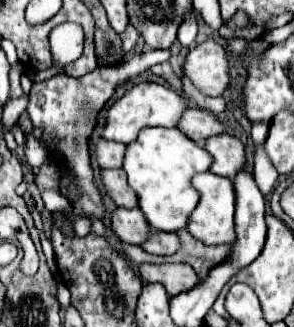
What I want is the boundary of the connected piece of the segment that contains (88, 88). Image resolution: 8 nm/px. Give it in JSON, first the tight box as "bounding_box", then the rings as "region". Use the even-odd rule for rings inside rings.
{"bounding_box":[26,51,170,217],"region":[[[170,51],[136,53],[136,55],[132,55],[132,59],[124,59],[116,67],[98,67],[78,79],[68,77],[68,75],[54,75],[46,81],[32,85],[26,111],[28,111],[34,127],[44,127],[44,135],[56,135],[60,139],[60,149],[62,149],[64,157],[56,163],[70,169],[80,183],[82,195],[76,203],[72,203],[72,211],[76,215],[94,215],[94,217],[104,215],[102,195],[94,185],[94,173],[90,169],[90,155],[88,155],[88,137],[96,125],[98,111],[112,97],[112,93],[120,81],[126,81],[132,75],[142,73],[144,71],[142,67],[152,67],[152,65],[164,63],[164,61],[168,61],[168,57],[170,57]]]}

